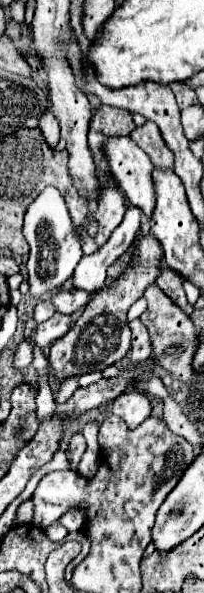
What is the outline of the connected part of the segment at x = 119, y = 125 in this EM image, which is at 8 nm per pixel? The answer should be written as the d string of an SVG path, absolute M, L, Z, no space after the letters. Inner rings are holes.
M101 105L89 123L89 147L95 155L95 165L99 165L101 171L107 171L107 161L101 151L103 137L105 135L129 135L135 129L135 123L131 119L131 113L119 107Z

